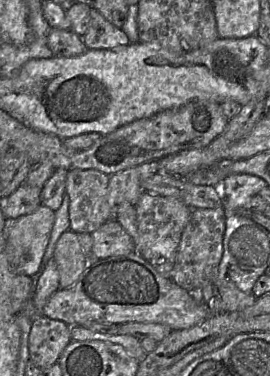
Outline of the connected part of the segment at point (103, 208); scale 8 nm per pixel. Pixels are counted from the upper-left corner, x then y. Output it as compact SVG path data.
M94 168L68 170L70 229L77 234L91 234L111 218L107 202L109 176Z

